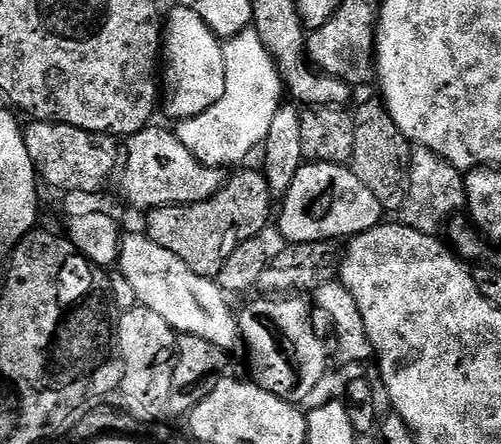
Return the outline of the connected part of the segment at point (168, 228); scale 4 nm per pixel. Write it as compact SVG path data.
M239 169L234 179L227 181L207 202L189 202L186 206L158 206L145 215L146 226L151 238L168 248L173 254L183 258L198 274L205 278L214 278L221 272L223 264L232 256L240 243L254 235L261 235L270 218L270 200L272 193L265 173L258 170Z

